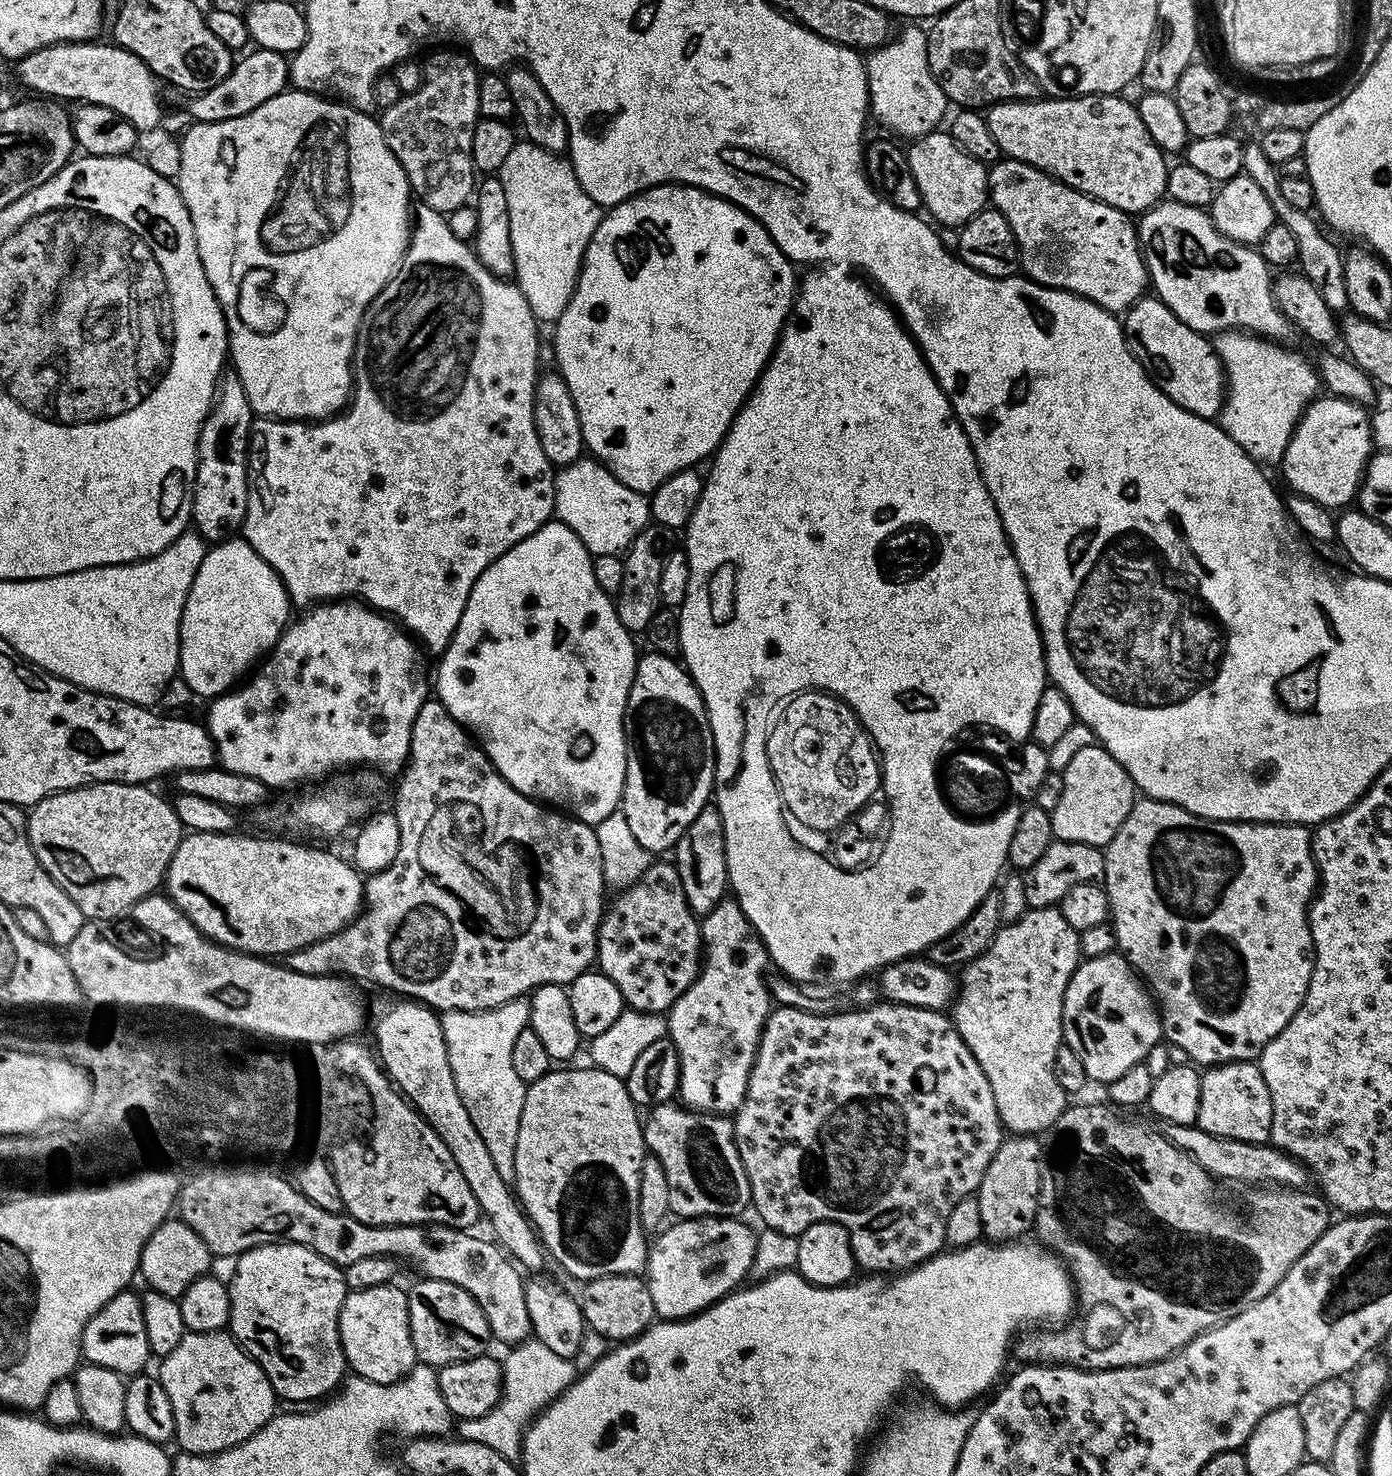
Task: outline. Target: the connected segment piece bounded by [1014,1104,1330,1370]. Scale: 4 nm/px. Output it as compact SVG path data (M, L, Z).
M1076 1104L1065 1107L1063 1114L1051 1124L1047 1132L1042 1136L1042 1155L1040 1157L1040 1193L1038 1194L1038 1210L1036 1211L1036 1222L1034 1225L1034 1236L1043 1247L1050 1252L1055 1252L1061 1260L1064 1261L1064 1267L1068 1270L1068 1275L1072 1278L1074 1285L1074 1296L1078 1301L1078 1311L1075 1313L1074 1320L1077 1324L1069 1323L1065 1328L1059 1330L1028 1330L1023 1334L1015 1337L1014 1356L1020 1359L1020 1362L1027 1362L1028 1364L1062 1364L1069 1368L1086 1368L1089 1370L1099 1370L1102 1368L1129 1368L1130 1366L1138 1366L1139 1364L1153 1364L1159 1360L1164 1360L1170 1354L1177 1352L1182 1346L1186 1346L1190 1341L1202 1334L1206 1330L1210 1330L1214 1326L1218 1326L1222 1322L1226 1322L1230 1318L1234 1318L1234 1314L1242 1314L1242 1310L1246 1310L1246 1306L1254 1306L1254 1302L1258 1302L1258 1298L1266 1298L1266 1294L1270 1294L1270 1290L1274 1290L1274 1286L1278 1286L1278 1282L1282 1282L1282 1278L1286 1278L1286 1274L1294 1266L1294 1262L1298 1262L1298 1258L1302 1258L1302 1254L1306 1254L1306 1250L1310 1250L1310 1246L1314 1246L1314 1242L1318 1242L1318 1238L1322 1238L1322 1234L1328 1229L1330 1223L1330 1205L1323 1196L1313 1194L1311 1196L1308 1190L1301 1188L1286 1188L1283 1186L1260 1186L1255 1189L1256 1192L1248 1200L1248 1220L1243 1220L1236 1212L1227 1212L1224 1208L1216 1208L1216 1204L1212 1201L1212 1184L1214 1184L1213 1177L1208 1175L1208 1172L1198 1166L1198 1162L1194 1162L1194 1158L1190 1158L1184 1153L1181 1148L1171 1144L1163 1131L1151 1128L1148 1124L1139 1124L1136 1120L1123 1120L1111 1107L1103 1108L1100 1104Z

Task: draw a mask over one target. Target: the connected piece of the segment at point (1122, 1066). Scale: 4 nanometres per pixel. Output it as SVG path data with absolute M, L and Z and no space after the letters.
M1119 951L1102 958L1081 959L1066 986L1062 1018L1063 1043L1078 1054L1089 1081L1097 1080L1100 1086L1122 1078L1130 1066L1143 1064L1146 1054L1162 1040L1160 1013L1154 1007L1153 997Z

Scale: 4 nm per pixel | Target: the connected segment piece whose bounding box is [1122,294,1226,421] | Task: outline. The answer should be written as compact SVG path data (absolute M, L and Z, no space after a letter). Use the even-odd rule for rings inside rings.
M1155 295L1136 301L1122 316L1124 340L1146 374L1182 410L1215 421L1224 404L1226 377L1213 341L1205 333L1190 330Z

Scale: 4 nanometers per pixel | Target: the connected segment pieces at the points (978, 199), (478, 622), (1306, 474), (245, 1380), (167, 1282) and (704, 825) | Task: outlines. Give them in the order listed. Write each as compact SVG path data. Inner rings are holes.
M947 131L927 132L909 144L912 145L906 148L908 165L914 174L914 182L918 182L920 203L937 225L964 224L989 203L988 168L978 162L978 158L970 158L970 154L958 147Z
M557 518L542 525L537 532L530 534L530 538L506 550L506 554L499 556L480 575L478 582L474 582L470 598L466 602L466 610L462 610L462 622L458 622L454 638L439 657L434 692L440 703L446 706L448 713L479 741L498 774L502 774L502 778L510 782L514 790L545 806L563 810L583 824L595 826L602 822L602 818L610 818L610 814L617 811L622 804L628 757L628 741L624 738L624 711L628 705L630 686L634 682L638 651L632 645L633 633L627 632L622 622L618 622L613 597L604 592L602 586L598 586L598 578L594 578L592 557L593 554L583 544L582 538Z
M1324 395L1313 400L1301 414L1284 451L1282 469L1295 495L1310 498L1329 510L1340 510L1357 499L1364 469L1374 452L1372 430L1369 413L1364 413L1357 401Z
M185 1331L182 1342L170 1350L159 1361L158 1379L162 1382L162 1390L170 1397L170 1406L174 1406L175 1443L181 1444L185 1453L193 1456L212 1456L216 1452L224 1452L227 1448L246 1442L266 1422L277 1415L278 1397L270 1378L258 1366L254 1357L249 1356L240 1343L232 1337L231 1331L189 1332Z
M169 1218L158 1226L158 1230L154 1230L154 1234L150 1234L142 1250L139 1275L142 1280L144 1276L151 1291L179 1298L198 1278L209 1275L211 1268L208 1267L212 1263L214 1257L206 1242L202 1242L202 1238L198 1238L198 1234L194 1234L183 1220Z
M715 806L704 808L698 818L690 822L686 834L678 838L674 855L676 869L682 878L682 890L686 890L686 902L690 902L690 910L702 918L710 910L714 910L720 900L725 899L730 888L724 827L720 812Z

